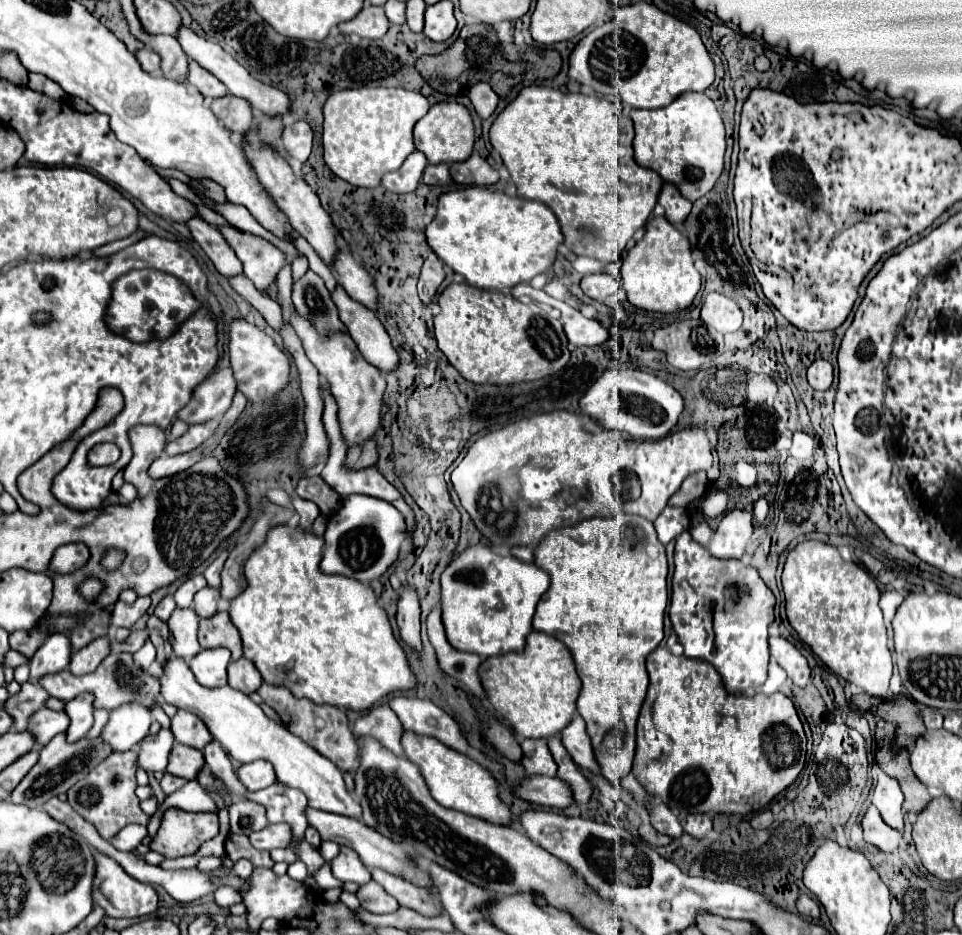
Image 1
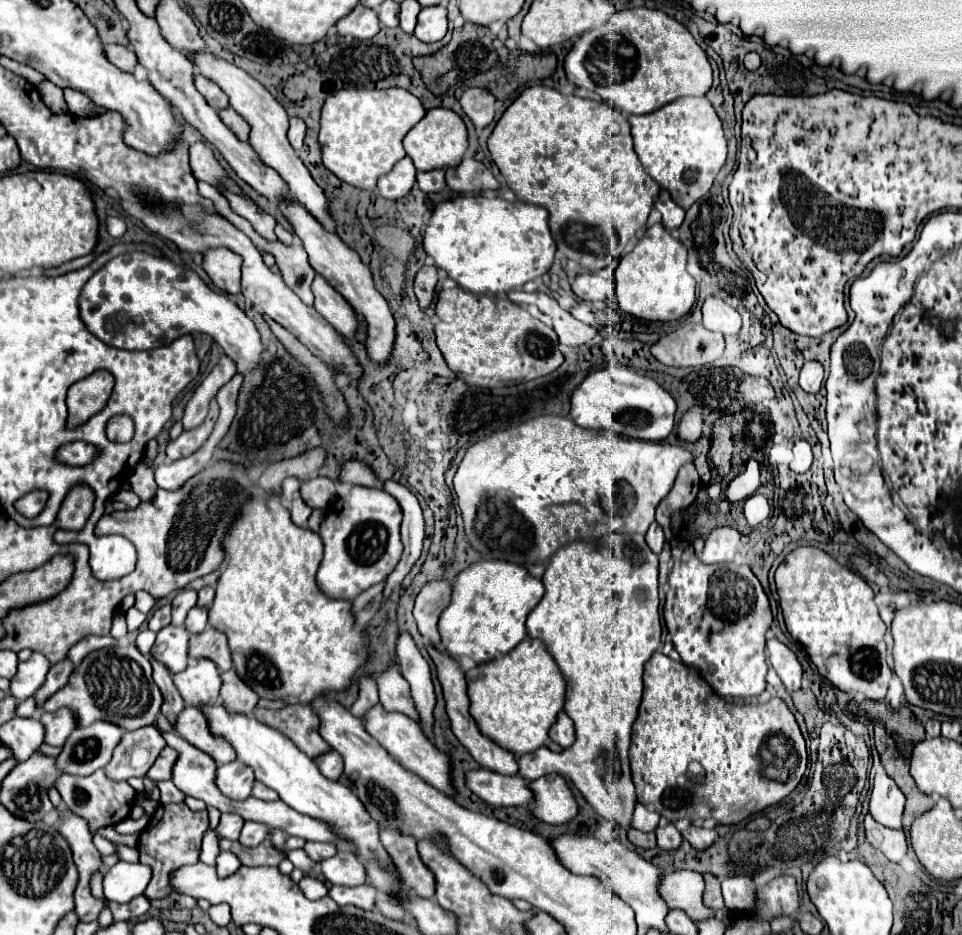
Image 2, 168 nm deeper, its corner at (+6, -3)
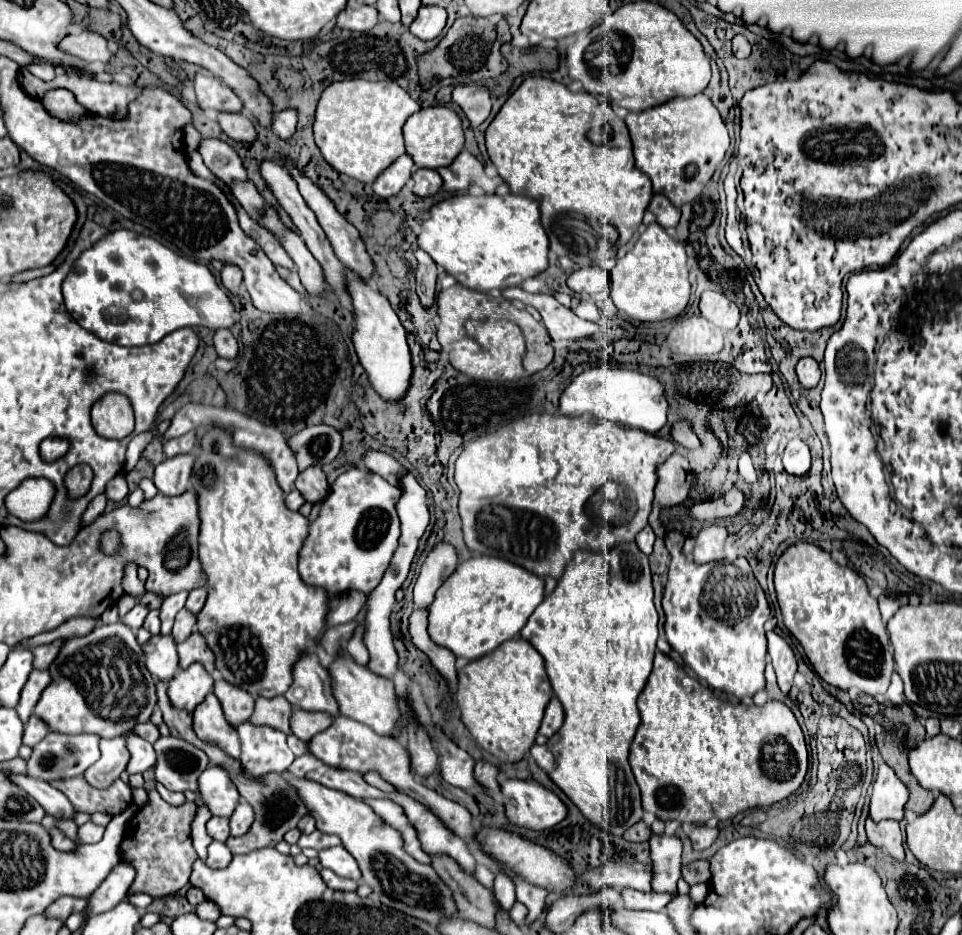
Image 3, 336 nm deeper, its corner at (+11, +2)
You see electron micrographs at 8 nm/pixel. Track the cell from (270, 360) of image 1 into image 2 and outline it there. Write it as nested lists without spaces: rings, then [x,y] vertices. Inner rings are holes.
[[[145,252],[123,254],[107,262],[85,284],[79,298],[81,318],[87,328],[105,344],[123,350],[151,350],[171,344],[189,332],[205,332],[235,362],[237,374],[257,370],[263,354],[261,336],[255,324],[227,296],[213,292],[195,272],[155,258]]]

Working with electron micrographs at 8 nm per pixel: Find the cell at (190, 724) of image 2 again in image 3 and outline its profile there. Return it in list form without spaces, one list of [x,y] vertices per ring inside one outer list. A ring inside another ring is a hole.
[[[214,693],[198,705],[194,711],[194,731],[202,741],[216,743],[220,749],[226,749],[226,753],[234,759],[238,759],[240,753],[240,741],[236,729],[224,719],[220,701],[216,699]]]

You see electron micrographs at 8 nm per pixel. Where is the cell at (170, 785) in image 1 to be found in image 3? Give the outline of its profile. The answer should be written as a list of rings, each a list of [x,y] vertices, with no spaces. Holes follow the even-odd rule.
[[[156,785],[156,791],[160,793],[160,797],[170,803],[170,805],[182,805],[186,799],[184,799],[184,793],[174,793],[174,791],[168,791],[166,787],[162,785]]]

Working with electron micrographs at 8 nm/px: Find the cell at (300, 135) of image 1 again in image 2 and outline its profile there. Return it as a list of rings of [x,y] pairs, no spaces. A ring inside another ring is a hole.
[[[291,118],[289,120],[289,142],[291,146],[299,152],[303,148],[303,138],[305,138],[305,122],[301,118]]]

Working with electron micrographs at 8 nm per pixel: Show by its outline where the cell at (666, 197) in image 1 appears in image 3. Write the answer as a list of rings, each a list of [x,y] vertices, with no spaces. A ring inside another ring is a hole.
[[[654,195],[648,209],[656,215],[656,221],[658,221],[664,229],[666,229],[666,227],[676,227],[678,221],[680,221],[680,209],[674,207],[664,195]]]

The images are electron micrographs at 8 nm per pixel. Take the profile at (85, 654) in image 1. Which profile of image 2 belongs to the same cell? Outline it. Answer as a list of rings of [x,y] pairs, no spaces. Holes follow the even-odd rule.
[[[65,658],[63,662],[53,664],[51,670],[49,670],[49,674],[47,674],[45,684],[39,688],[39,692],[35,692],[37,704],[43,706],[43,702],[45,702],[51,694],[55,694],[55,690],[63,688],[63,686],[67,684],[67,680],[69,680],[69,676],[71,676],[73,670],[75,670],[75,664],[73,664],[69,658]]]

